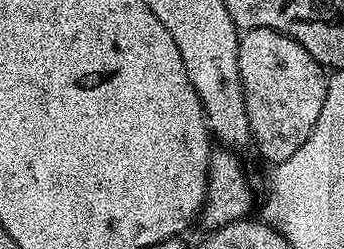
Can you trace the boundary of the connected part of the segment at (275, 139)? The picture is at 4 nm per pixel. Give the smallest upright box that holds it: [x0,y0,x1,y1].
[238,29,328,163]

